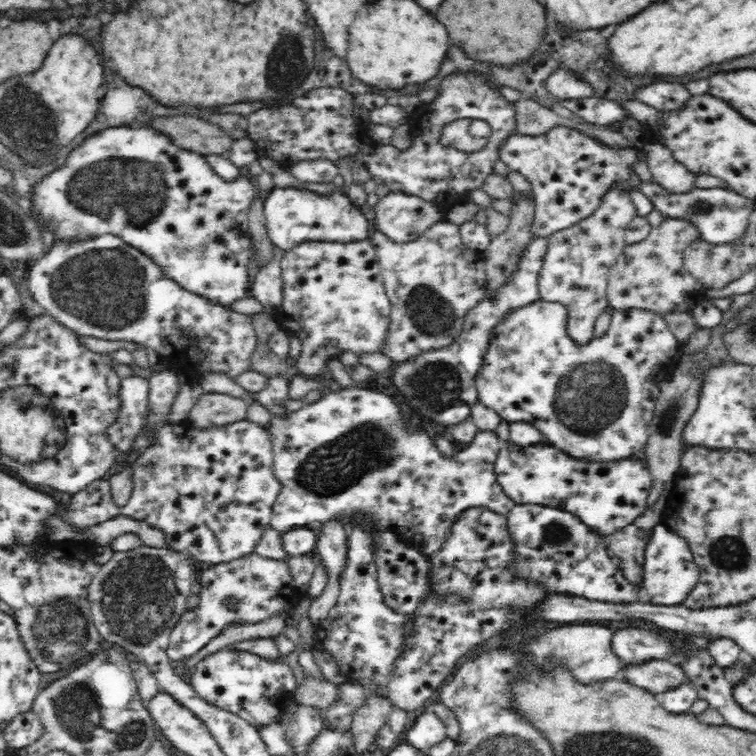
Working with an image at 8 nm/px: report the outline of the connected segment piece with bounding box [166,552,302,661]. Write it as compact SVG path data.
M255 552L236 561L203 567L199 572L198 580L201 584L201 591L198 594L199 604L181 615L180 620L174 626L166 650L168 659L177 661L190 658L198 650L204 648L212 638L222 634L222 630L228 628L227 626L232 623L257 623L276 613L280 613L286 618L289 617L292 608L302 596L297 592L291 580L292 575L290 575L290 567L288 567L287 561L265 558Z

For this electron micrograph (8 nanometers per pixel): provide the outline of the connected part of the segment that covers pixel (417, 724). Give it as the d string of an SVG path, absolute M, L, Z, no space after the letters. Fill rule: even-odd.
M426 710L416 717L410 729L406 731L407 742L423 752L440 744L446 737L446 726L442 720L436 713Z

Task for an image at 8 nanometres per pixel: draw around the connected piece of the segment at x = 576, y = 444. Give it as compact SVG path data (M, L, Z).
M539 299L529 306L510 310L504 316L504 320L495 327L495 330L492 330L491 342L487 354L484 356L483 366L475 380L479 402L495 410L502 419L509 423L527 422L532 424L545 438L546 444L552 445L572 458L586 458L586 460L594 460L594 462L612 462L612 460L620 461L624 458L640 456L642 454L641 448L644 448L648 442L649 422L652 420L655 402L660 394L658 382L654 382L654 378L660 373L668 374L670 368L676 365L678 356L682 351L681 344L674 337L666 319L661 314L649 310L626 309L614 310L606 334L600 338L594 337L588 344L580 347L567 334L568 309L566 308L567 306L561 302L547 302L547 300Z

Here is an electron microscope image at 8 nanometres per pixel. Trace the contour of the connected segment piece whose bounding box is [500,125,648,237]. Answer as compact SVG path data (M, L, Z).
M558 125L540 136L524 136L516 131L503 143L500 160L530 182L535 200L532 234L549 237L592 216L608 188L626 182L634 164L646 160L646 153L636 148L610 148L577 129Z

